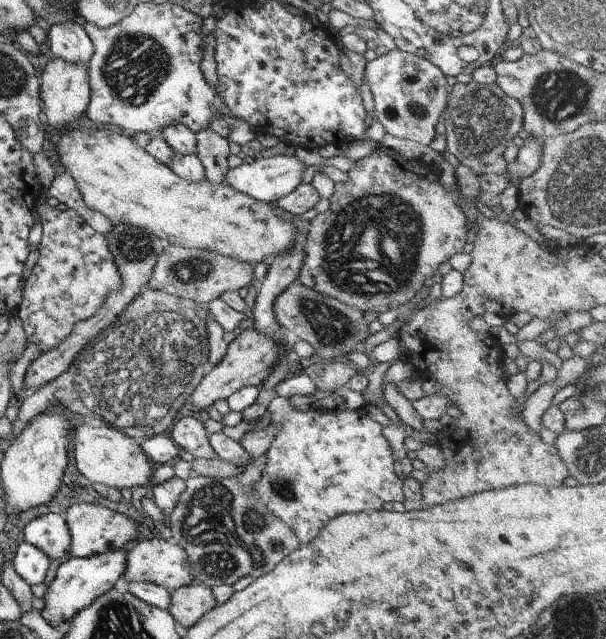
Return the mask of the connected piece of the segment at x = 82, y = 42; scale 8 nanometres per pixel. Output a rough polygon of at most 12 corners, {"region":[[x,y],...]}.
{"region":[[78,18],[51,24],[53,56],[87,68],[93,47]]}

